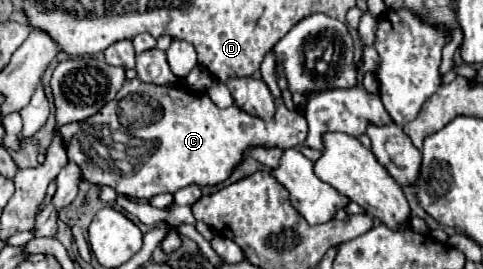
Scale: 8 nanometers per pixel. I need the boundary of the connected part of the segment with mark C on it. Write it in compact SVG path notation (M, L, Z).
M133 78L127 80L117 98L107 102L95 116L81 124L67 124L59 128L59 132L65 136L65 144L69 144L69 160L81 164L85 180L91 184L107 184L129 200L149 200L155 194L175 194L189 184L203 188L225 182L253 146L277 146L283 150L301 146L307 138L307 120L299 108L289 110L281 98L277 98L275 118L265 122L249 116L235 104L219 108L205 92L191 92L187 86L157 86Z

